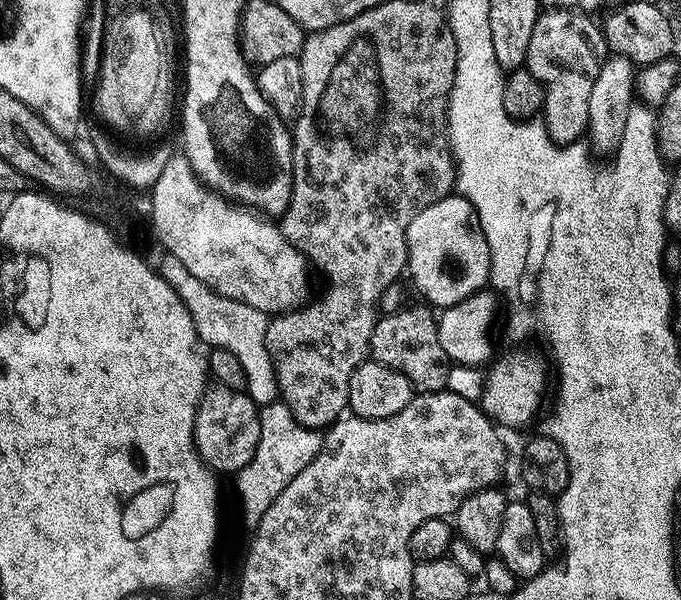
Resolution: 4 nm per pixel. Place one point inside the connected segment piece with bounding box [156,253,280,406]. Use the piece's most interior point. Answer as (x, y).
(223, 323)

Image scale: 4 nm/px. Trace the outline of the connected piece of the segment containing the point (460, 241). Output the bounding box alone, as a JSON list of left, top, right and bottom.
[406,194,492,310]

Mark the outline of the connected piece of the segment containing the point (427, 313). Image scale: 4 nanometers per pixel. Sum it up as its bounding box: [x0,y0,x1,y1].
[368,306,450,393]

